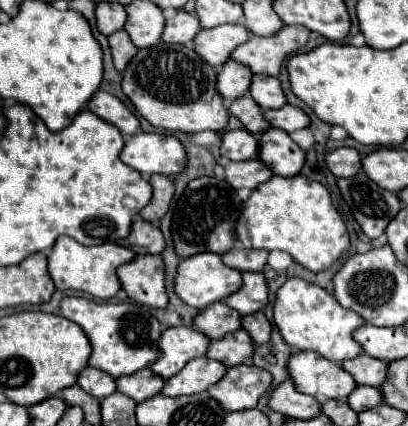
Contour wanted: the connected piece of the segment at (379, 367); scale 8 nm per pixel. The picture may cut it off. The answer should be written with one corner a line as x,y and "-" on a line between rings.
365,353
357,355
355,359
347,359
341,363
343,369
355,379
357,385
371,385
379,387
387,375
387,363

